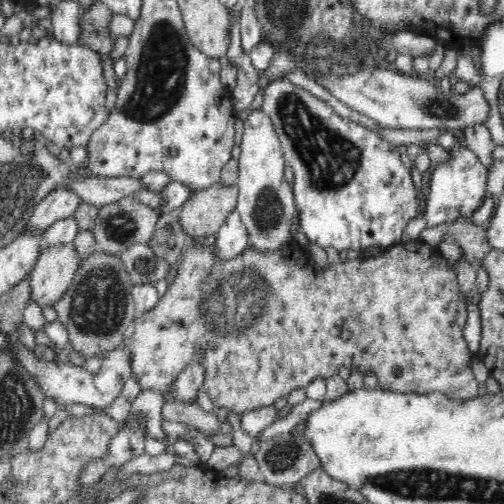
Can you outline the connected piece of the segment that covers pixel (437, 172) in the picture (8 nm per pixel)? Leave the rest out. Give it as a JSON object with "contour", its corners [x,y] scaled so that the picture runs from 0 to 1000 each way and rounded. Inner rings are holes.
{"contour":[[[909,262],[909,286],[891,298],[891,315],[863,329],[851,369],[843,377],[835,419],[849,448],[883,444],[913,433],[935,433],[958,403],[966,385],[966,333],[948,308],[929,288],[921,270]]]}

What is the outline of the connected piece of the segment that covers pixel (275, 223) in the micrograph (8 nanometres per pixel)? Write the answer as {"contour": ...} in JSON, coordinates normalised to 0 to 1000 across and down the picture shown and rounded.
{"contour":[[[508,208],[484,246],[472,317],[472,397],[468,419],[490,456],[494,496],[544,502],[581,476],[585,397],[563,351],[569,327],[558,282],[538,234]]]}

